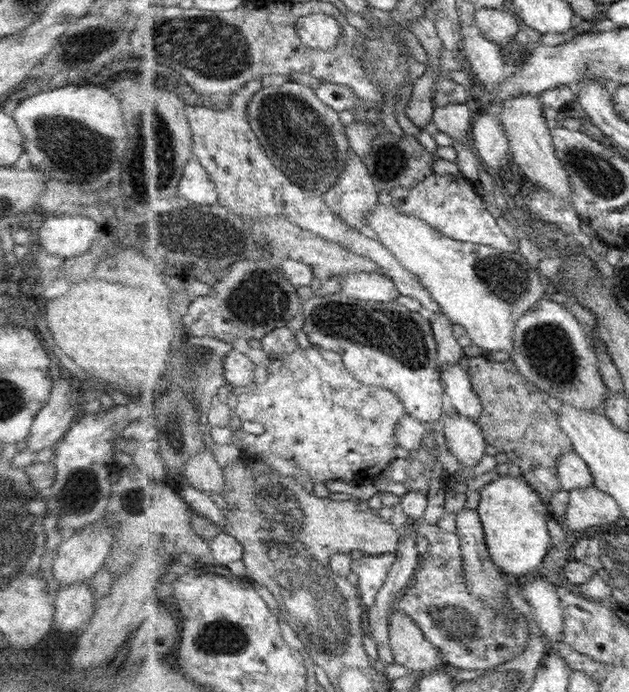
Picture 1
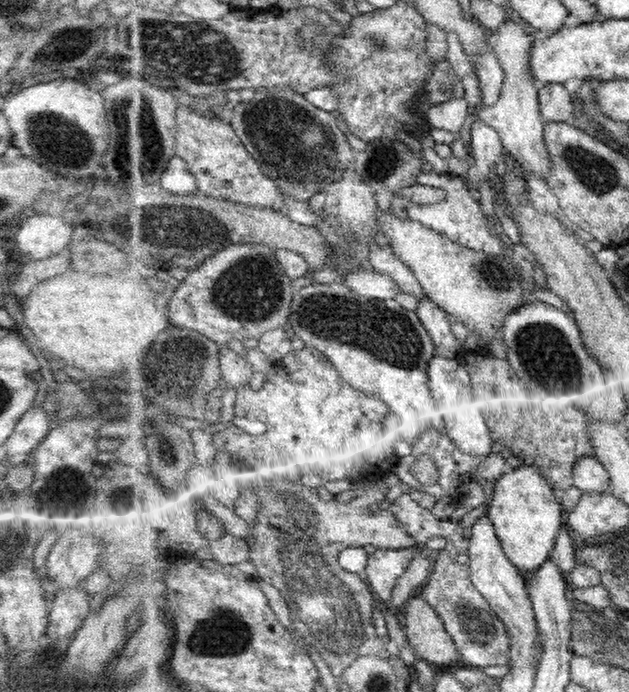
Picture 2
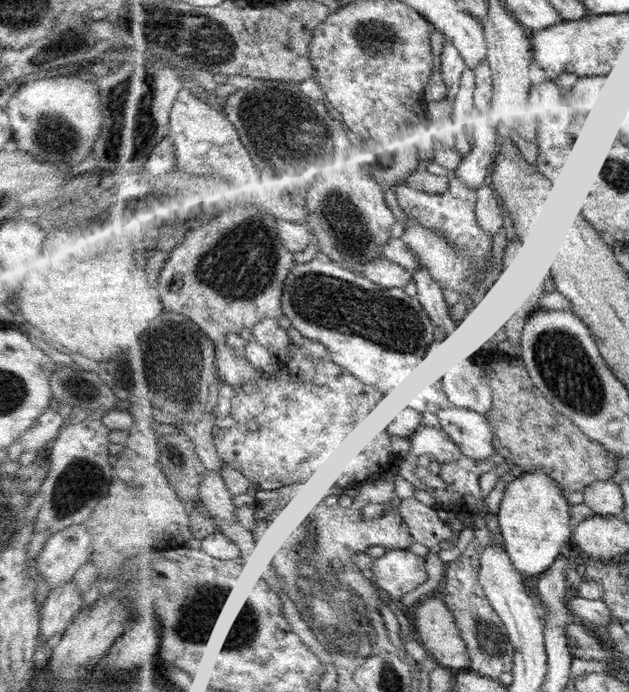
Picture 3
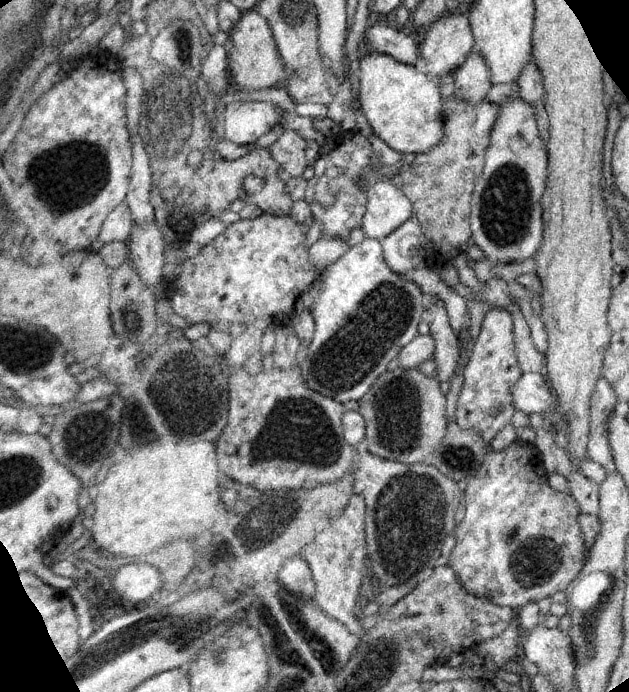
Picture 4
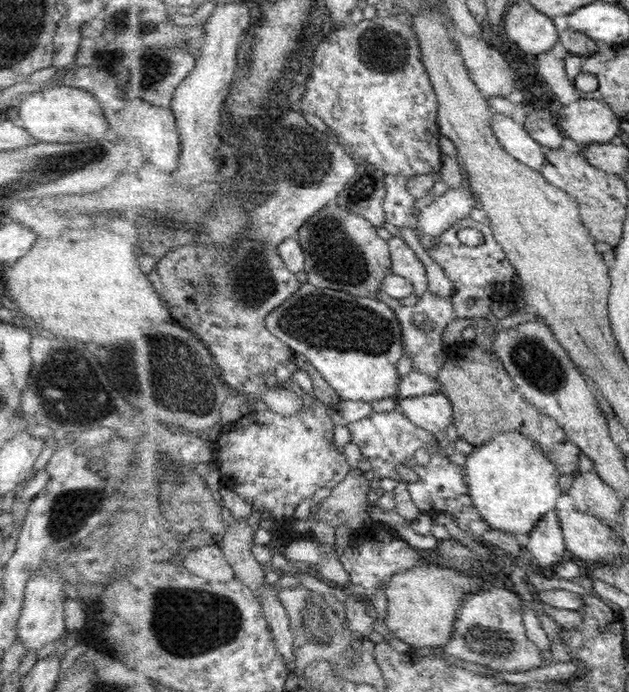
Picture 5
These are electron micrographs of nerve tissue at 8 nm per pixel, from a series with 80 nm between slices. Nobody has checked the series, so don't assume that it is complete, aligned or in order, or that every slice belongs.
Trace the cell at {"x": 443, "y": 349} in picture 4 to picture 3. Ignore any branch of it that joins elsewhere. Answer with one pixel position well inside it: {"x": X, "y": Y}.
{"x": 431, "y": 294}

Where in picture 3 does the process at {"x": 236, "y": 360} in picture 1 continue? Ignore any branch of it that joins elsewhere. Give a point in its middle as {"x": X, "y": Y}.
{"x": 234, "y": 370}

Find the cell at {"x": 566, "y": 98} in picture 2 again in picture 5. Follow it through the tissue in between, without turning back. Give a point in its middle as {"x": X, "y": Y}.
{"x": 542, "y": 126}

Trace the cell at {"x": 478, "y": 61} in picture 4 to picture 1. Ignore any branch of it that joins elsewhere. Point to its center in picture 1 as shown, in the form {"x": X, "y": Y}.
{"x": 575, "y": 473}

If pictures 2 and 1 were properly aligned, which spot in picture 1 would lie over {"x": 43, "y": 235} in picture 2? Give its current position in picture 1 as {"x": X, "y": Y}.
{"x": 62, "y": 238}

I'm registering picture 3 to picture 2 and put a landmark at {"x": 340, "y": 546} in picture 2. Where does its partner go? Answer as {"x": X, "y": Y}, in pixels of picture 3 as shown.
{"x": 350, "y": 547}

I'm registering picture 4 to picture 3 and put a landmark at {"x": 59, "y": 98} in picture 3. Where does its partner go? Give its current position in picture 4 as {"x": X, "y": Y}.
{"x": 235, "y": 685}

